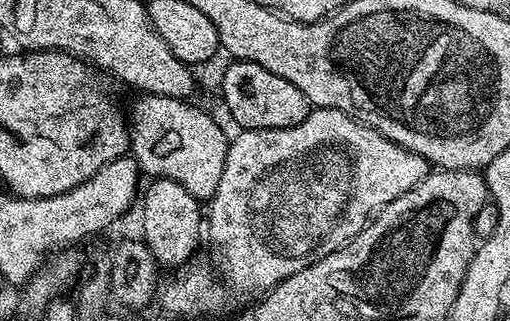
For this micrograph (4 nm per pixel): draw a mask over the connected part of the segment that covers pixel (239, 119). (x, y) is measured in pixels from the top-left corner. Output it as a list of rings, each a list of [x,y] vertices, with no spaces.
[[[232,60],[230,64],[223,73],[223,101],[240,130],[297,127],[311,114],[311,102],[289,79],[281,79],[281,75],[273,75],[252,61]]]

